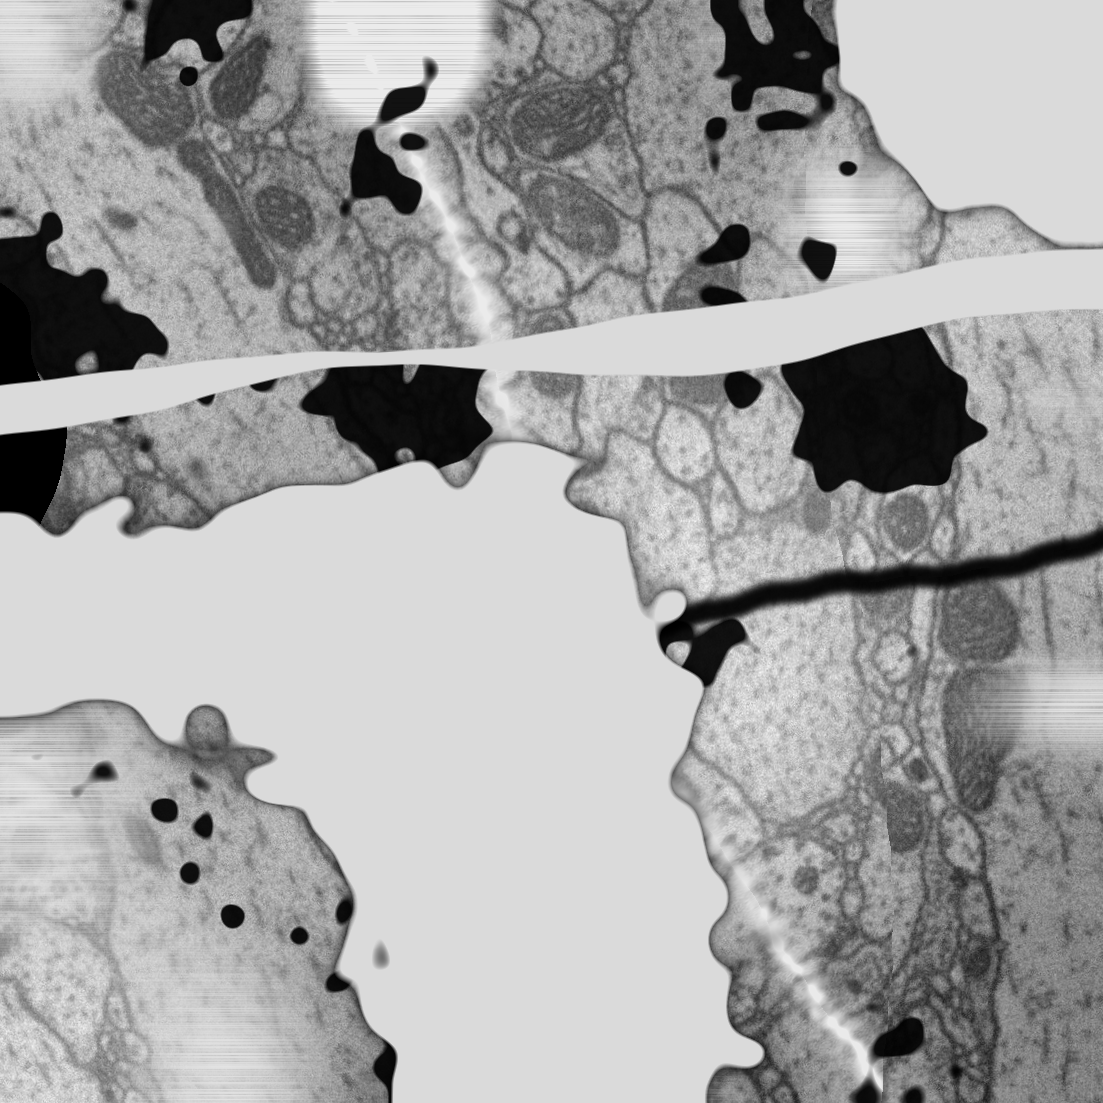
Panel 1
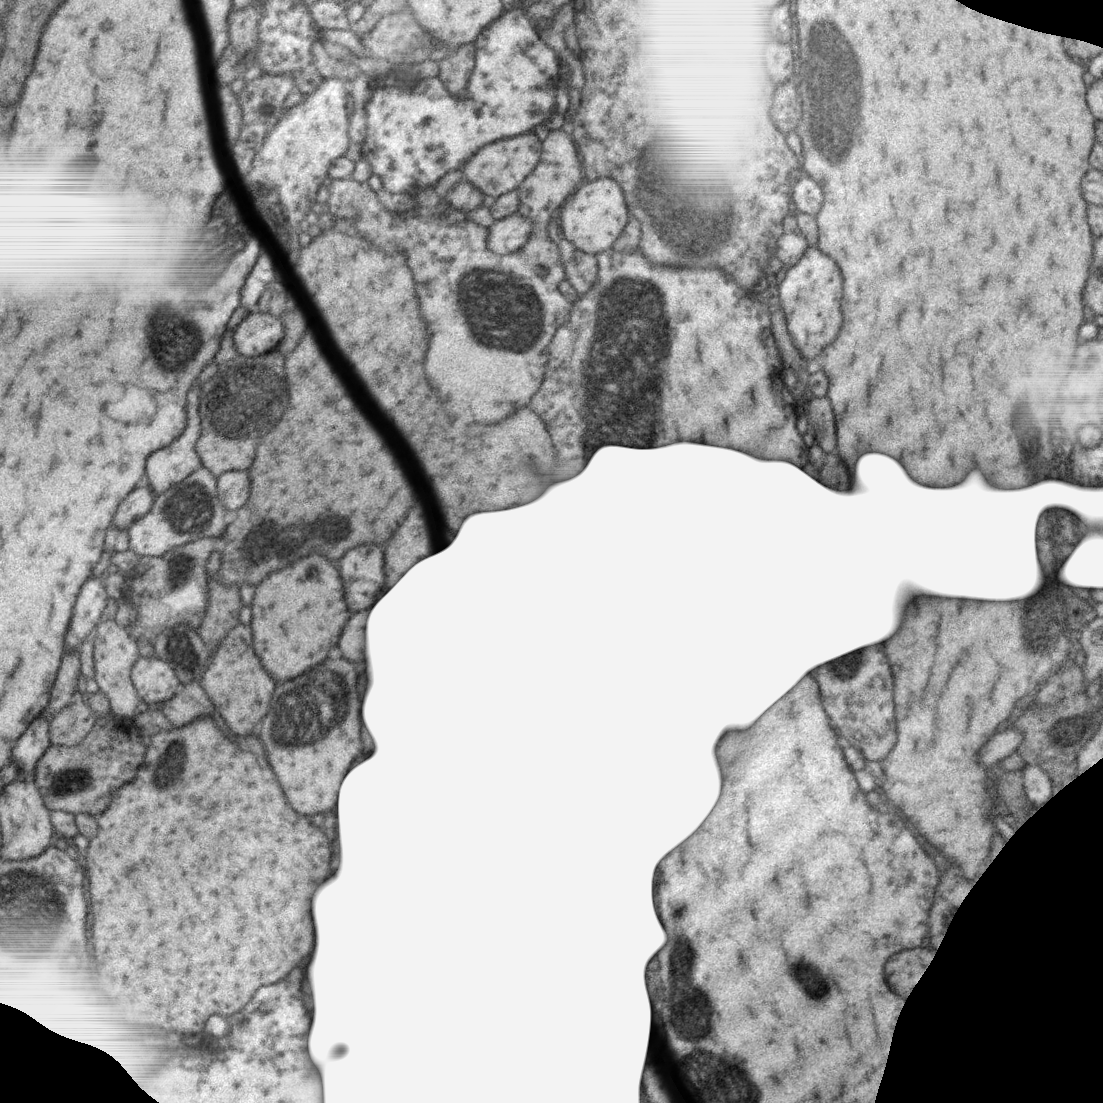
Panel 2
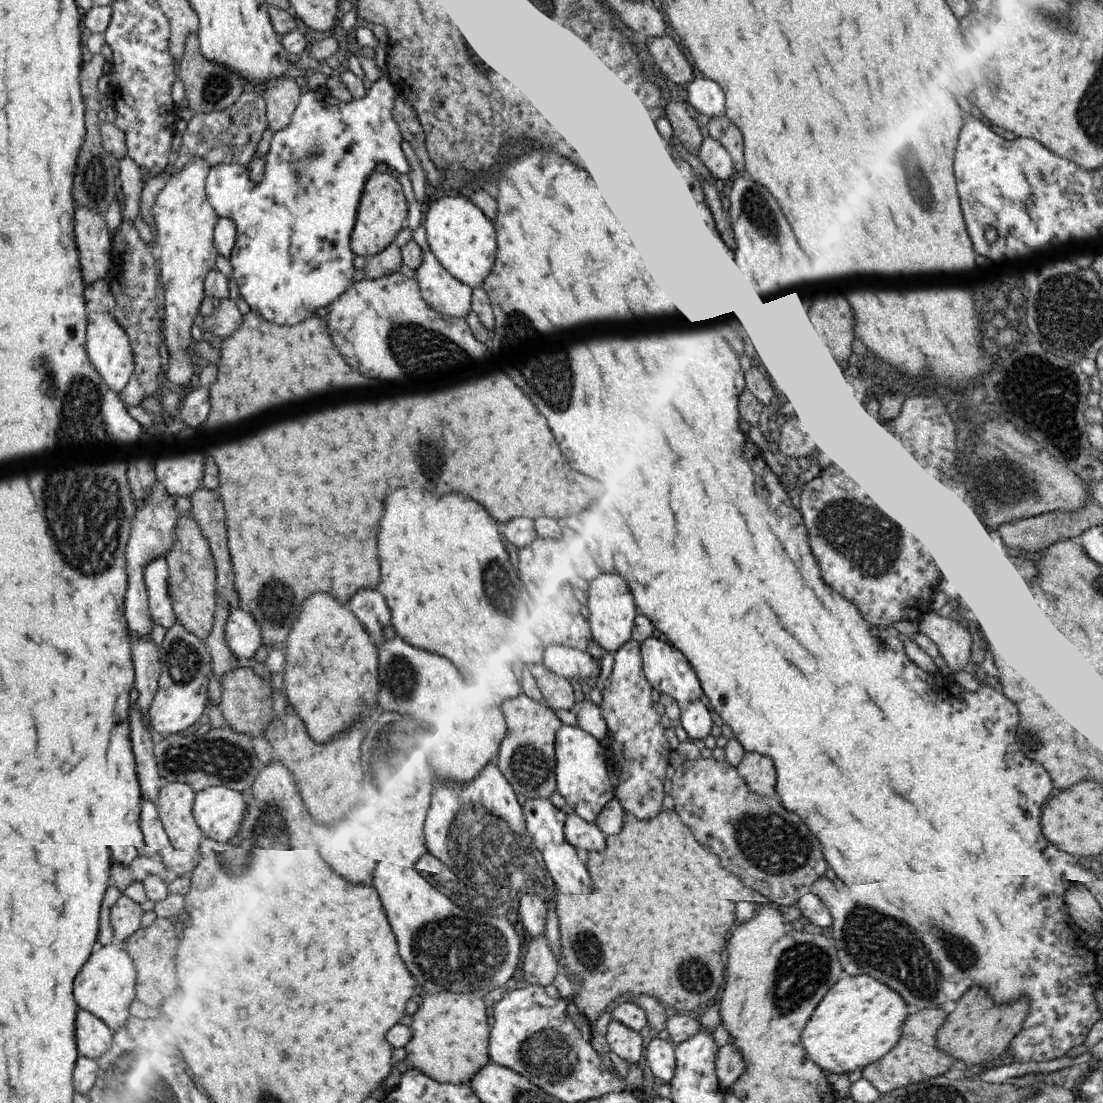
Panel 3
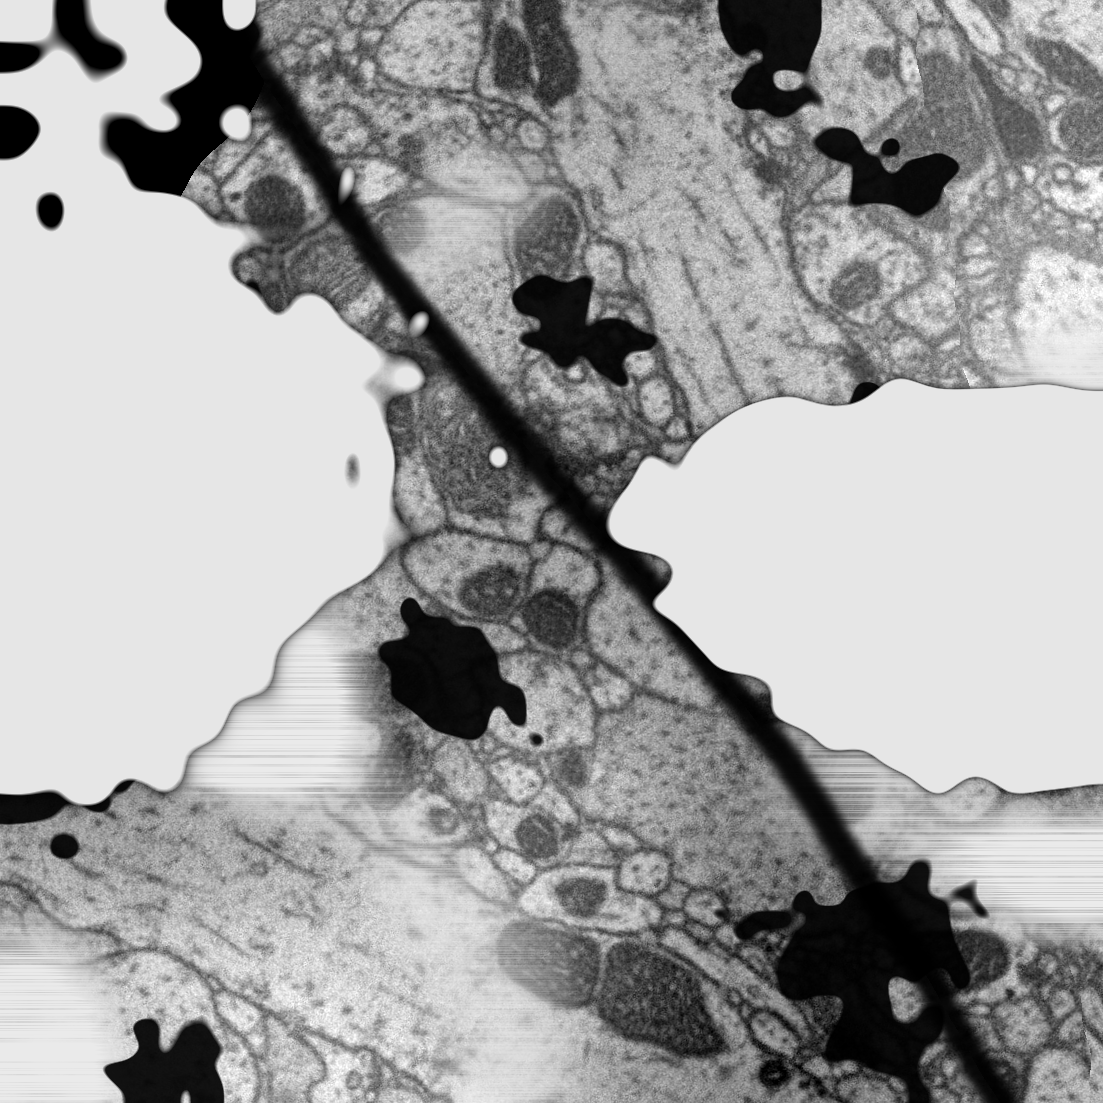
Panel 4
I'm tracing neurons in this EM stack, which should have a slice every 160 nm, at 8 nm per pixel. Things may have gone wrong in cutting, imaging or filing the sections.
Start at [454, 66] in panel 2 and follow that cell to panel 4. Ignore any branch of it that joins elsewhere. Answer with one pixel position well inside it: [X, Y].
[1025, 1025]

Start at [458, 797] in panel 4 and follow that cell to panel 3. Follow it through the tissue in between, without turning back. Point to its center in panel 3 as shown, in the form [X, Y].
[248, 701]

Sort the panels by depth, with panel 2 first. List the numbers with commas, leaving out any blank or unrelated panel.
2, 1, 3, 4

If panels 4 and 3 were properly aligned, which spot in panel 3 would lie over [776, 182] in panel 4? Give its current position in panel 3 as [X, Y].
[900, 652]

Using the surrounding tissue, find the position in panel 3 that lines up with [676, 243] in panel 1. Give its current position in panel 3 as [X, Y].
[397, 846]

